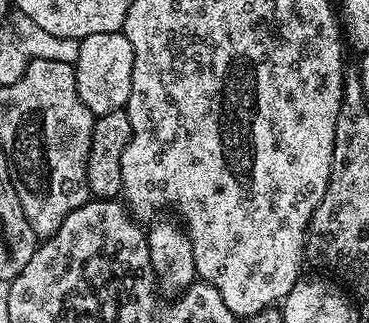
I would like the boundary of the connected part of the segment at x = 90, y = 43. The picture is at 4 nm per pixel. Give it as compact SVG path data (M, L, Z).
M97 32L79 42L79 55L73 64L77 92L96 116L126 107L133 84L133 44L122 32Z

